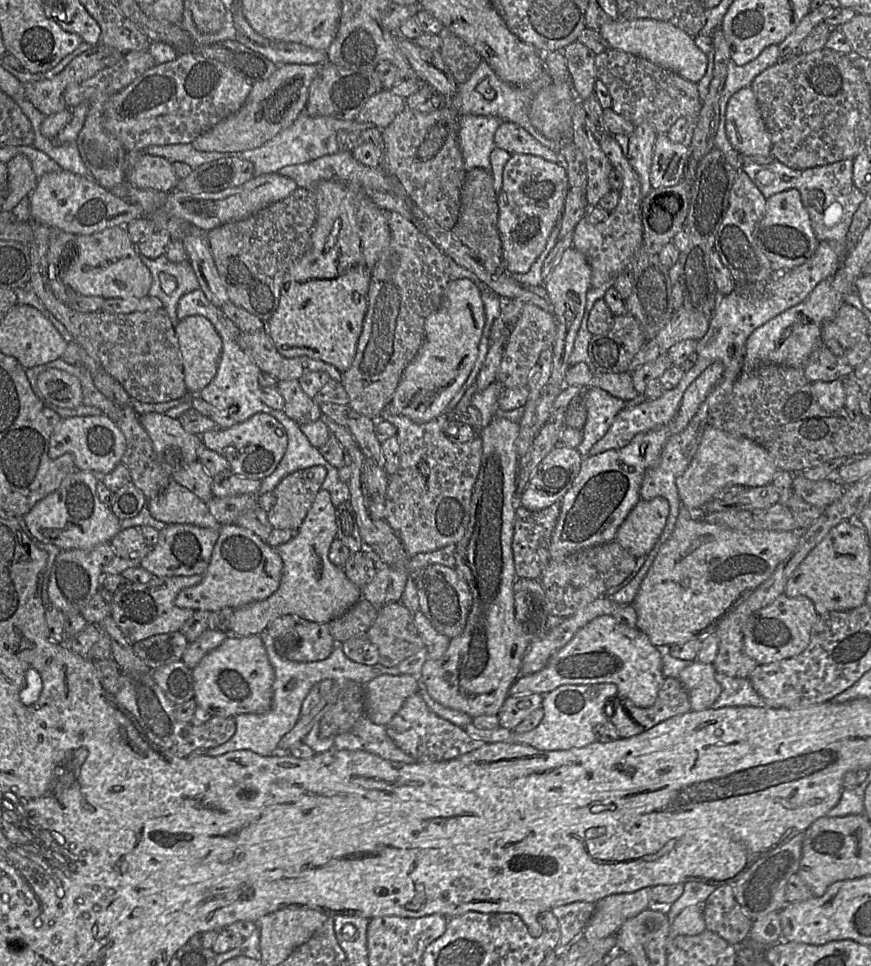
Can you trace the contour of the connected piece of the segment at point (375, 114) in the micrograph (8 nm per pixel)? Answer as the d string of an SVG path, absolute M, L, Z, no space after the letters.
M384 90L371 96L354 121L372 123L380 129L387 127L405 109L405 98Z

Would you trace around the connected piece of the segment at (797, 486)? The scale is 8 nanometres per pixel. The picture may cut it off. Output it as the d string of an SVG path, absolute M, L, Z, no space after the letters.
M800 474L793 477L794 495L799 496L804 502L819 508L826 508L844 492L844 485L830 480L811 481Z

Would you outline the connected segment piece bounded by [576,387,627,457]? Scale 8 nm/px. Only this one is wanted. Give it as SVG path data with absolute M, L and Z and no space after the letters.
M599 387L585 388L582 398L587 409L587 420L582 428L583 440L576 449L584 457L607 433L617 414L627 404Z

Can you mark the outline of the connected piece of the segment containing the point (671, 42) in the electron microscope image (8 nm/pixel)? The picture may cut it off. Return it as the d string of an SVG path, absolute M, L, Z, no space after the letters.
M650 18L622 19L603 25L599 29L610 48L623 50L658 64L683 78L697 83L706 74L709 58L697 47L694 37L670 22Z

